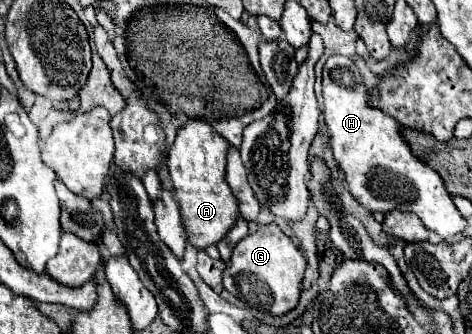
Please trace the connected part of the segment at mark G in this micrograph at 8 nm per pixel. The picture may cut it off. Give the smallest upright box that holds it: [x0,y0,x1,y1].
[223,222,307,314]

